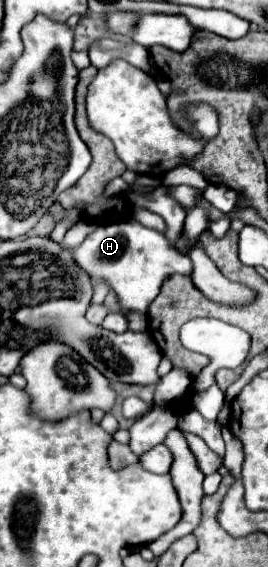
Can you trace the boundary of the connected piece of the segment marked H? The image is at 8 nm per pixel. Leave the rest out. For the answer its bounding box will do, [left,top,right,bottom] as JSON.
[72,218,192,334]

